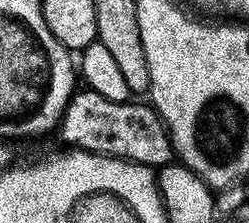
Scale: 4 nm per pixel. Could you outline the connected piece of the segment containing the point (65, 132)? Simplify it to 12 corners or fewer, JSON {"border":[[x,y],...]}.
{"border":[[75,91],[63,145],[152,169],[175,159],[149,103]]}

